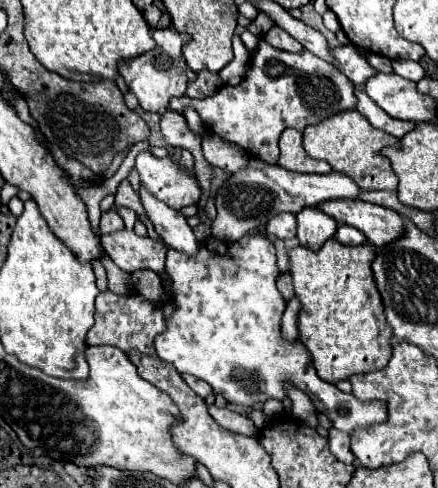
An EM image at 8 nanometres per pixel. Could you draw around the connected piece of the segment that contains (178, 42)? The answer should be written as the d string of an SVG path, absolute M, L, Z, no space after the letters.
M167 28L167 30L153 30L153 38L157 46L151 52L145 52L135 60L121 64L121 76L125 78L125 84L129 86L129 90L137 96L139 106L143 110L163 114L171 98L181 98L187 90L187 76L185 76L187 64L181 48L185 42L191 40L191 36L181 34L175 28Z

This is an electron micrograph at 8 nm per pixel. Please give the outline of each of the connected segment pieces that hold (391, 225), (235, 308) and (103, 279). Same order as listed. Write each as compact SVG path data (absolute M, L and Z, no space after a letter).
M331 200L319 204L319 208L335 218L337 224L359 228L375 246L385 246L403 236L401 216L379 204L363 200Z
M263 234L245 236L239 242L223 242L217 238L207 238L199 242L199 252L195 256L183 256L183 252L175 252L169 248L165 260L165 276L169 278L169 290L173 294L175 312L167 318L163 334L155 336L155 352L161 360L173 364L181 374L193 374L195 378L205 380L213 392L221 392L229 404L239 404L251 408L269 398L283 400L287 396L285 382L303 390L317 412L325 414L337 430L351 434L361 426L371 426L375 422L383 422L387 418L387 408L381 402L359 402L353 394L341 392L335 384L321 380L313 368L309 350L299 342L287 342L281 336L281 316L285 312L285 298L277 290L277 256L273 242Z
M93 260L93 262L91 262L91 264L92 264L93 271L94 271L94 274L96 277L96 285L97 285L98 289L101 292L107 291L108 290L107 274L106 274L104 267L98 260Z

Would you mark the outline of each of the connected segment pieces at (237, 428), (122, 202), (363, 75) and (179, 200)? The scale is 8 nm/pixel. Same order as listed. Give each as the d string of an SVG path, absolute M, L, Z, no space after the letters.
M215 405L208 408L213 419L226 430L247 436L256 436L254 423L246 416L230 411L228 408L218 408Z
M124 179L120 183L115 194L113 210L117 212L120 207L132 209L138 216L145 215L145 210L141 204L141 200L127 179Z
M353 44L341 46L333 50L333 56L337 58L337 68L353 82L353 84L365 84L371 76L377 74L377 70L367 62L365 56L357 52Z
M141 152L135 168L141 176L141 184L173 209L197 204L201 198L201 188L195 174L183 170L171 156L155 158L149 152Z

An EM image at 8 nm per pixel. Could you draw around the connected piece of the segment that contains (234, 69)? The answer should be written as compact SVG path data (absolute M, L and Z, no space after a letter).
M239 34L233 38L233 52L235 52L235 58L219 72L219 76L223 78L225 84L239 84L247 72L247 66L249 66L249 54L243 52Z

